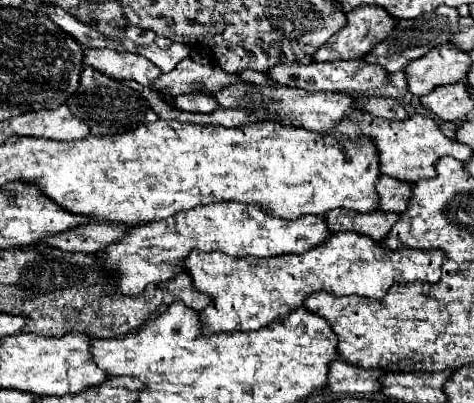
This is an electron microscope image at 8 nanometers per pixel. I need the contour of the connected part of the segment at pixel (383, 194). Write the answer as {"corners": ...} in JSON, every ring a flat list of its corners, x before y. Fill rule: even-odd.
{"corners":[[381,175,375,183,377,195,379,195,379,207,381,211,401,213,407,207,407,197,411,197,411,185,401,183,393,177]]}

